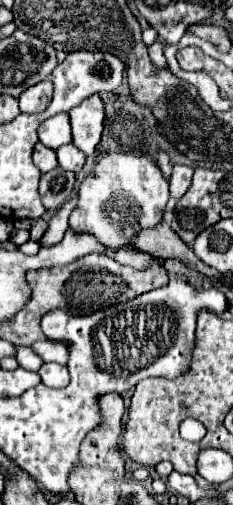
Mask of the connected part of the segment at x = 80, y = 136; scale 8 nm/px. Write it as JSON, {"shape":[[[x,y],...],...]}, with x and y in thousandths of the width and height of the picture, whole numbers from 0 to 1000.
{"shape":[[[416,186],[391,194],[365,194],[339,210],[296,218],[296,230],[305,230],[305,253],[313,253],[313,285],[365,309],[391,309],[442,261],[451,226],[442,226],[433,194]]]}

